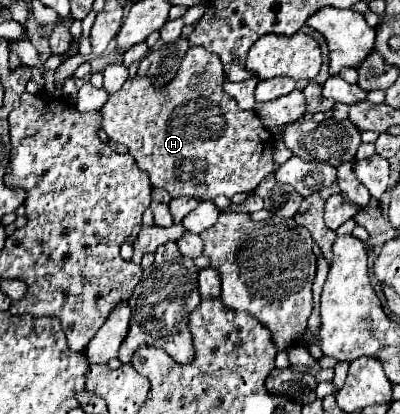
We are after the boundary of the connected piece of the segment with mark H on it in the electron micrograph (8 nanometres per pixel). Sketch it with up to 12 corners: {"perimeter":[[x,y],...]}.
{"perimeter":[[187,50],[163,90],[133,78],[101,108],[171,198],[253,192],[273,134]]}

